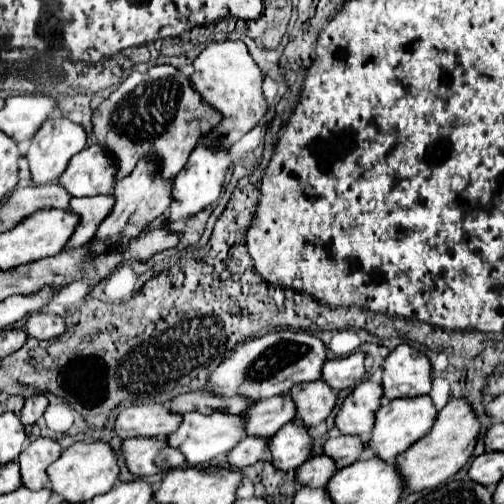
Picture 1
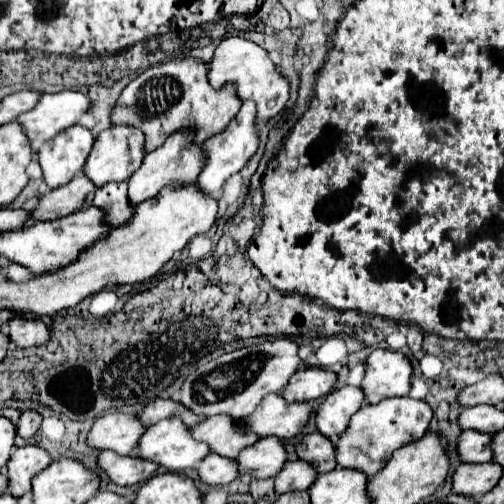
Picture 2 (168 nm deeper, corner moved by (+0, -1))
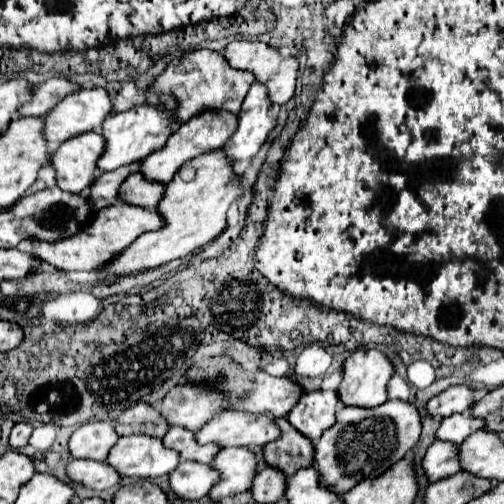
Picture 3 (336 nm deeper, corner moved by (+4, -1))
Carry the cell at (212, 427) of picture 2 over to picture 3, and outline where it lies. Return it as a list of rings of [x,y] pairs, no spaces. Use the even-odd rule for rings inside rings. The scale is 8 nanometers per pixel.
[[[171,427],[167,435],[161,439],[167,449],[173,449],[179,453],[183,461],[197,461],[197,463],[209,463],[215,453],[219,451],[217,445],[199,445],[191,431],[181,427]]]

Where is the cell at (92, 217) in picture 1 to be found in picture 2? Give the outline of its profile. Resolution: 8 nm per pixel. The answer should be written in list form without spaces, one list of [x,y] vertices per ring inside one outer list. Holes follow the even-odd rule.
[[[109,183],[105,187],[95,189],[87,199],[85,205],[89,207],[101,207],[105,213],[109,213],[109,225],[117,227],[123,225],[131,215],[133,207],[127,199],[127,183]]]

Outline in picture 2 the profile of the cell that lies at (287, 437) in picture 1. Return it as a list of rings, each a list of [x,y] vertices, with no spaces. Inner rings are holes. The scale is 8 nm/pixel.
[[[263,437],[255,445],[243,449],[237,457],[239,475],[251,473],[253,479],[277,477],[287,463],[285,443],[279,437]]]

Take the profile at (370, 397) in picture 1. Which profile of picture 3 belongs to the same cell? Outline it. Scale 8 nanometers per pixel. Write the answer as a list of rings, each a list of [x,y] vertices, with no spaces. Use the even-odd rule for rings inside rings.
[[[337,391],[303,393],[297,405],[287,413],[287,421],[313,443],[335,423],[335,413],[343,407]]]

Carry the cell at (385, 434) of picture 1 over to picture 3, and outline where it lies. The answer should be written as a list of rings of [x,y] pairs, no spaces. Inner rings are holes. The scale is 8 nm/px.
[[[387,401],[373,409],[341,407],[337,425],[329,427],[319,441],[313,443],[313,467],[319,471],[319,485],[341,495],[353,489],[363,479],[373,479],[385,473],[393,463],[401,461],[407,451],[419,441],[421,419],[415,405],[407,401]]]

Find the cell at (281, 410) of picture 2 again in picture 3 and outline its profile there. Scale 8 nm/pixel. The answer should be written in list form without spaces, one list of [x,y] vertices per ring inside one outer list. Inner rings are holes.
[[[225,411],[209,419],[195,433],[195,441],[201,445],[217,443],[219,447],[263,447],[279,435],[277,425],[263,415]]]

